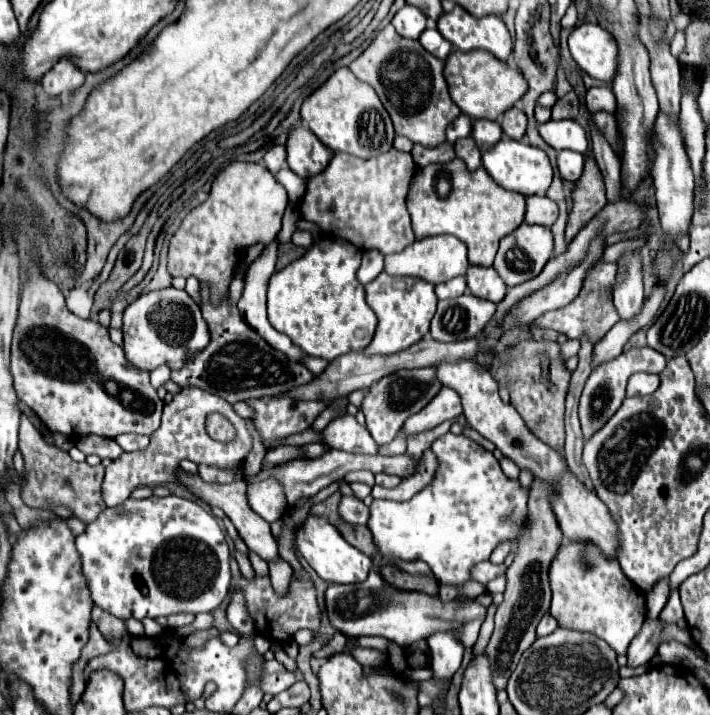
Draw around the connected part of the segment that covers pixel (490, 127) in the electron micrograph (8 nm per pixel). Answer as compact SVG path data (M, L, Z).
M474 120L472 122L472 138L476 140L480 152L486 152L502 138L502 128L494 120Z

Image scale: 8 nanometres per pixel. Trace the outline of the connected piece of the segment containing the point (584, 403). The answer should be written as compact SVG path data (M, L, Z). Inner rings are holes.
M648 346L646 348L624 350L614 360L594 366L590 378L586 380L582 396L580 396L580 424L582 424L584 438L588 440L594 432L598 432L610 420L610 416L614 416L614 412L620 408L620 404L626 398L626 382L628 382L628 378L632 374L636 374L636 372L660 374L664 370L664 366L666 366L666 358L660 352L656 352L656 350L648 348Z

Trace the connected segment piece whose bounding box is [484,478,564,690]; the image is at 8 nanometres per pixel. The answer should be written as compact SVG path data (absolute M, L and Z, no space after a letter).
M534 478L532 488L530 488L530 502L528 502L528 524L520 536L518 548L516 548L516 558L512 566L506 570L506 590L504 590L504 600L496 610L494 616L494 632L492 638L486 646L486 658L490 660L490 670L492 670L492 680L496 690L504 690L510 674L514 672L522 652L536 640L536 626L540 618L548 612L550 608L550 580L548 580L548 568L550 562L554 560L558 548L562 546L562 532L556 522L556 514L552 510L552 492L550 484L544 480Z

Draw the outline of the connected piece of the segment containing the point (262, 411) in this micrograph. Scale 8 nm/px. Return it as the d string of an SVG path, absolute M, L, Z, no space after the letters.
M260 398L248 400L248 404L256 410L254 424L262 440L274 446L278 446L282 438L310 428L316 416L326 408L324 402L296 404L296 400L288 398Z

